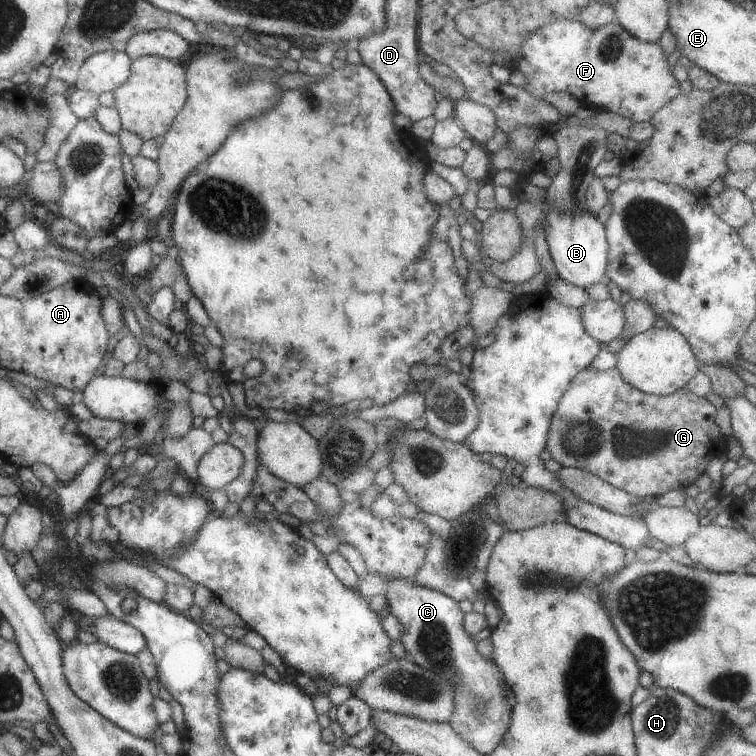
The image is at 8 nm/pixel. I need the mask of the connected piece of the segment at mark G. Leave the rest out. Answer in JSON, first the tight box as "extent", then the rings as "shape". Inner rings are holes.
{"extent":[545,367,727,498],"shape":[[[587,367],[571,378],[571,382],[567,384],[567,390],[565,390],[561,398],[559,398],[555,411],[551,416],[551,421],[549,422],[545,448],[549,450],[551,459],[560,466],[577,468],[577,470],[583,470],[583,472],[586,471],[610,486],[625,490],[625,492],[631,494],[631,496],[656,498],[668,491],[673,491],[675,489],[683,490],[687,486],[693,484],[693,482],[704,473],[709,460],[721,456],[721,454],[726,452],[727,440],[713,422],[715,412],[716,408],[713,404],[707,402],[705,398],[694,396],[685,388],[681,388],[665,396],[649,395],[636,390],[633,386],[629,386],[629,384],[619,376],[619,372],[617,372],[615,368],[599,371],[595,368]]]}

